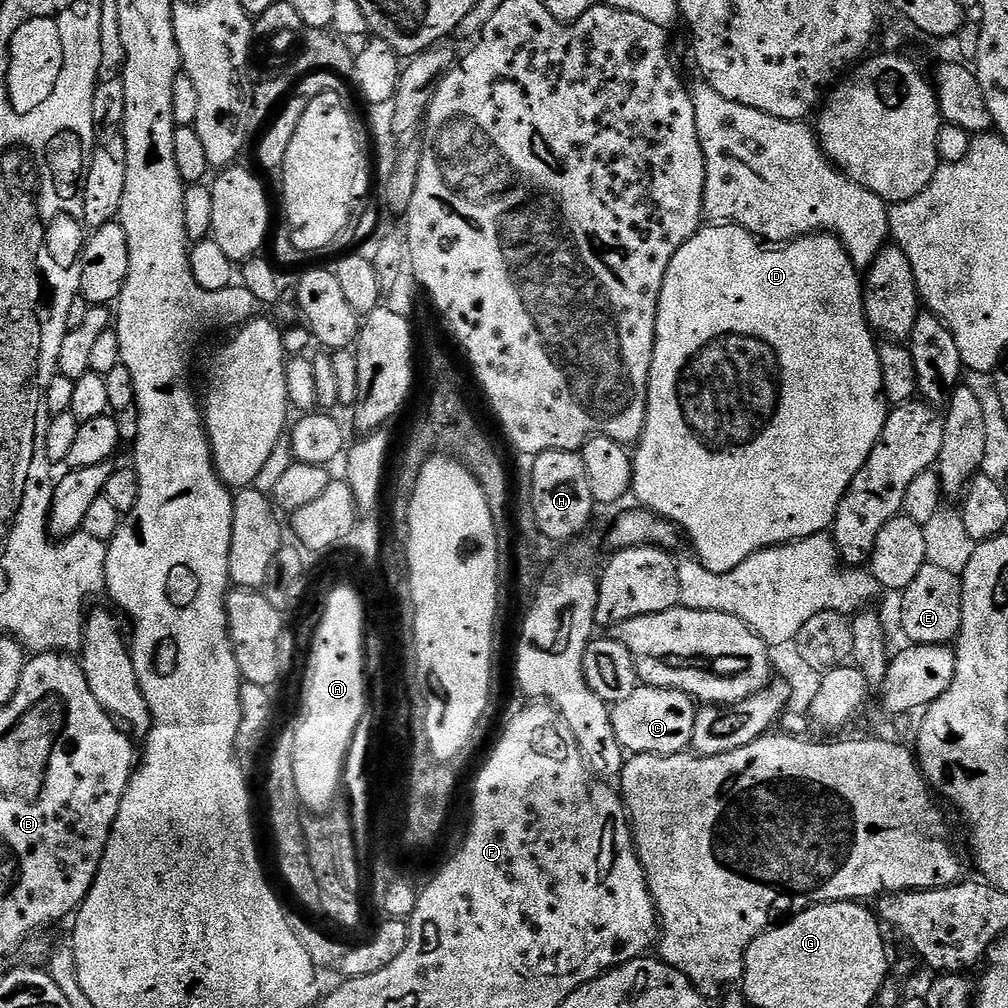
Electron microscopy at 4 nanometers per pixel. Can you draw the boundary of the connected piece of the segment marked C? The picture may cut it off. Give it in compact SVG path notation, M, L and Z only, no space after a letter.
M638 686L630 698L611 705L610 711L614 734L625 753L673 756L685 751L692 743L698 704L685 692L673 688Z

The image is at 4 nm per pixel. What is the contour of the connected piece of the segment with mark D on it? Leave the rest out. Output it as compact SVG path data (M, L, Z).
M731 222L701 227L683 244L678 254L674 254L662 282L656 311L656 345L648 379L648 409L644 429L631 453L631 495L636 496L635 503L666 518L687 539L689 536L696 551L693 552L695 559L711 572L734 570L734 566L746 562L750 554L764 548L827 533L850 482L854 482L858 470L862 470L866 458L870 458L890 411L890 405L884 399L880 354L877 345L872 345L872 339L874 333L864 317L861 273L835 236L813 234L779 246L765 246L751 232Z

